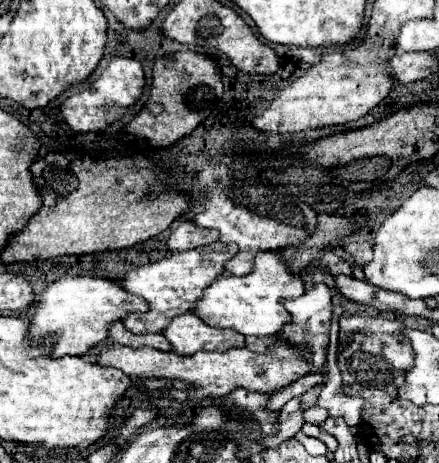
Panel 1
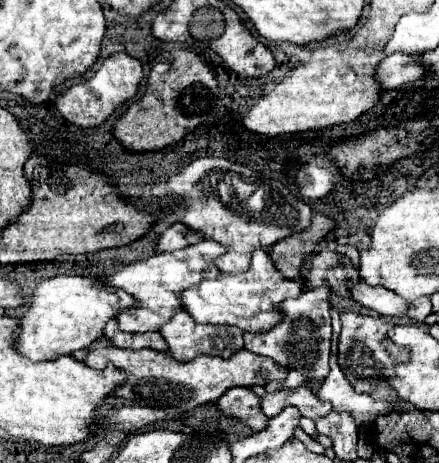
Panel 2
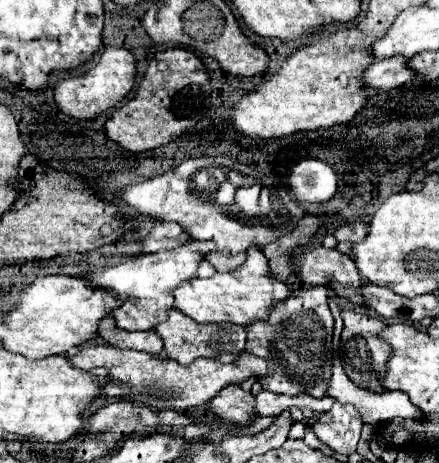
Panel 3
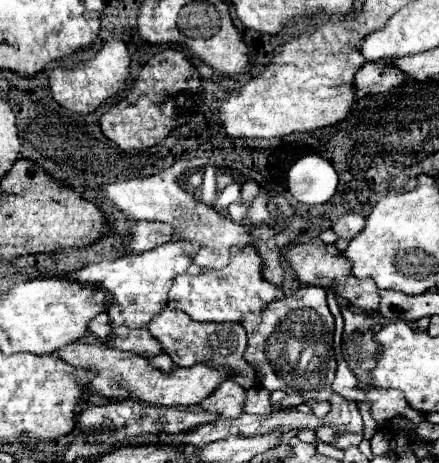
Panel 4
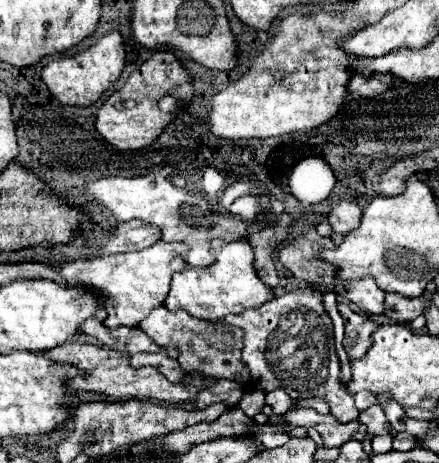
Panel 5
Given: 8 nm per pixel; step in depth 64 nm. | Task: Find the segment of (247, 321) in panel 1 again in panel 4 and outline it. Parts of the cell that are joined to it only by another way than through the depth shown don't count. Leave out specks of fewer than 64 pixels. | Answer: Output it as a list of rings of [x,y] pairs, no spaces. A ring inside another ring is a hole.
[[[250,244],[244,248],[230,248],[230,260],[224,268],[206,270],[206,272],[186,272],[178,276],[172,284],[168,308],[186,312],[192,320],[198,322],[240,322],[244,312],[260,312],[264,304],[284,298],[282,290],[274,284],[268,284],[260,276],[260,256]]]

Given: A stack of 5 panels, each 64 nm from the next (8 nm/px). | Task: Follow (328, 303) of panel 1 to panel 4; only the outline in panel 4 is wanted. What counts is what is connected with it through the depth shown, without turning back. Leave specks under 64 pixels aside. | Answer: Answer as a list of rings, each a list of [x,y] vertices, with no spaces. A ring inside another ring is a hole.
[[[302,286],[292,296],[266,304],[264,312],[246,312],[240,322],[248,332],[248,346],[244,360],[254,368],[256,382],[268,392],[284,390],[286,394],[300,394],[304,398],[322,398],[332,404],[330,414],[324,418],[324,428],[318,438],[328,442],[330,428],[344,434],[362,434],[364,424],[356,402],[348,402],[330,388],[336,374],[334,358],[334,318],[326,304],[324,288]]]

